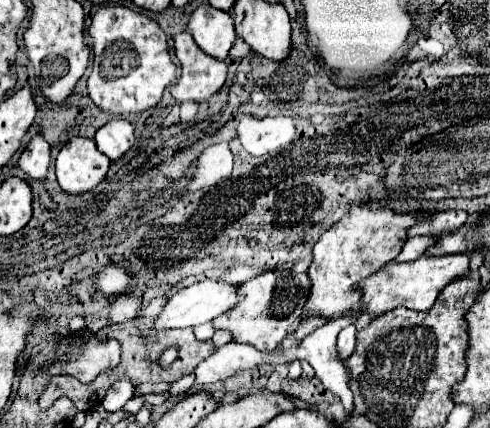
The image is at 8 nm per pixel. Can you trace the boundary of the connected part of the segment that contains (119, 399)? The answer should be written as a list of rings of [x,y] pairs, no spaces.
[[[120,379],[120,381],[116,381],[116,383],[108,389],[102,405],[104,405],[106,411],[118,411],[118,409],[122,409],[122,407],[126,405],[126,401],[130,401],[132,397],[134,397],[134,385],[132,385],[132,381],[130,381],[130,379]]]

